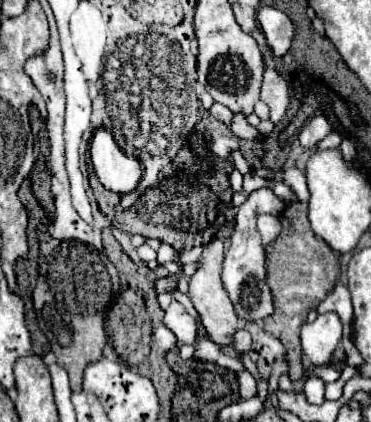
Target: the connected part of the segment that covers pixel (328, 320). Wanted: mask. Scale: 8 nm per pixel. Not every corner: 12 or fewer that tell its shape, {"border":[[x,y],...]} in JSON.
{"border":[[336,312],[302,324],[304,356],[320,366],[342,340]]}

